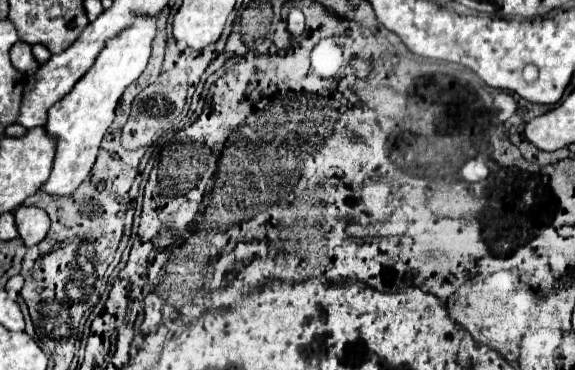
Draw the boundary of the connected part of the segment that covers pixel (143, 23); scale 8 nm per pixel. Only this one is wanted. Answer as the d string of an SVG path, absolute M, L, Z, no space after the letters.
M136 18L132 26L124 28L116 38L110 38L104 50L96 56L92 68L76 82L74 90L58 100L48 110L46 130L56 140L56 160L50 174L50 180L42 186L48 194L68 196L72 194L82 180L90 174L100 142L114 120L114 110L124 94L124 90L144 72L150 60L150 46L156 36L156 18Z

